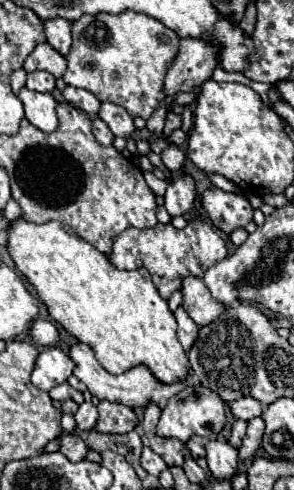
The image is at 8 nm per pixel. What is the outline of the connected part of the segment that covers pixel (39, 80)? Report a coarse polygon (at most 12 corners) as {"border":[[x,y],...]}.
{"border":[[48,71],[28,73],[26,87],[40,93],[54,91],[54,75]]}

